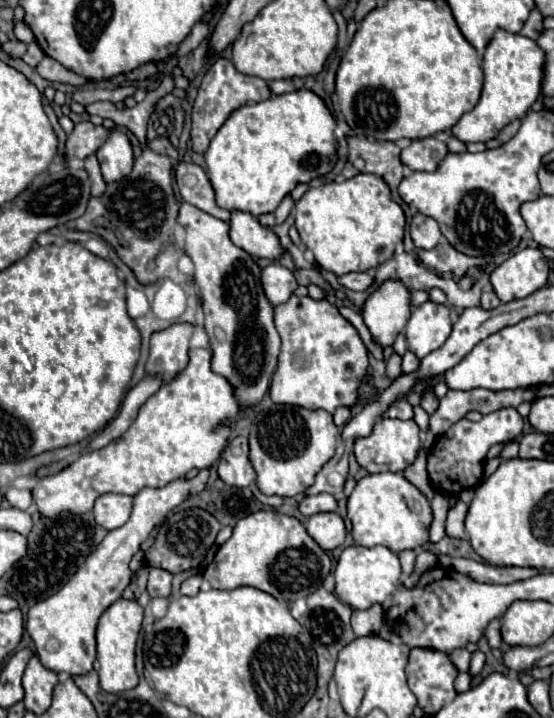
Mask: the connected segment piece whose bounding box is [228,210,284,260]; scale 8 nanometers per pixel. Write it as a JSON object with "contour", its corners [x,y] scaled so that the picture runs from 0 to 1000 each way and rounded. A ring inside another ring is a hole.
{"contour":[[[415,295],[415,331],[426,343],[444,348],[455,357],[498,362],[513,348],[502,337],[502,329],[487,320],[466,312],[466,306],[455,298],[440,295]]]}

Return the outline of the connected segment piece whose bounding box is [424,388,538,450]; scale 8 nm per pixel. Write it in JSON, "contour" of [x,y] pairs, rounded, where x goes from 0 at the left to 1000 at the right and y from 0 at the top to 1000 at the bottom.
{"contour":[[[931,540],[931,543],[809,543],[809,549],[794,557],[791,571],[776,579],[776,599],[769,604],[765,621],[780,624],[783,613],[798,607],[823,585],[838,582],[848,571],[863,571],[870,577],[884,577],[906,568],[931,568],[942,560],[960,560],[971,552],[971,540]]]}

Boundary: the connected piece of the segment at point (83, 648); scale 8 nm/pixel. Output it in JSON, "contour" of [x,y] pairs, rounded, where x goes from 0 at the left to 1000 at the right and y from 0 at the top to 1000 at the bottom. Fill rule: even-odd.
{"contour":[[[361,655],[350,666],[321,666],[321,669],[310,669],[303,677],[292,677],[292,680],[260,680],[260,682],[253,682],[242,691],[242,708],[238,708],[235,724],[224,733],[217,733],[209,738],[199,738],[191,744],[191,749],[181,755],[181,760],[155,777],[148,791],[123,808],[123,813],[108,825],[101,825],[97,830],[90,830],[76,838],[69,838],[65,844],[58,844],[51,850],[47,877],[51,877],[54,889],[61,891],[65,914],[72,916],[72,922],[79,922],[79,928],[87,928],[87,933],[94,933],[101,939],[119,936],[126,942],[148,942],[148,939],[159,939],[166,933],[170,919],[173,919],[173,869],[177,869],[177,861],[206,836],[213,836],[220,830],[220,822],[235,813],[235,805],[238,805],[238,797],[231,791],[235,777],[253,766],[253,758],[271,747],[278,733],[300,721],[300,716],[307,710],[314,710],[332,696],[339,696],[339,694],[347,694],[347,691],[354,691],[368,682],[372,669],[375,669],[375,655]]]}

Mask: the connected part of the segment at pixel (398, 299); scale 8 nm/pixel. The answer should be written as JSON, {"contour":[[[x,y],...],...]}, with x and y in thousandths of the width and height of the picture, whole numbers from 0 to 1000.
{"contour":[[[722,390],[690,393],[657,421],[657,448],[671,471],[690,485],[711,479],[715,468],[736,451],[744,435],[740,404]]]}

